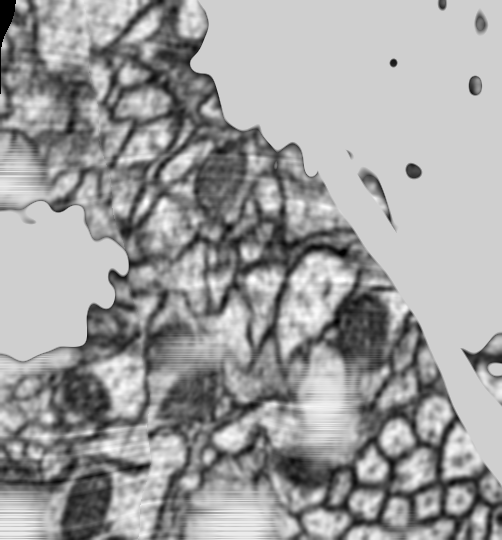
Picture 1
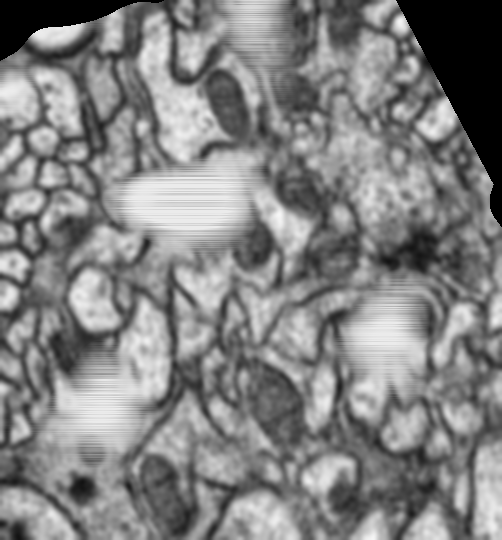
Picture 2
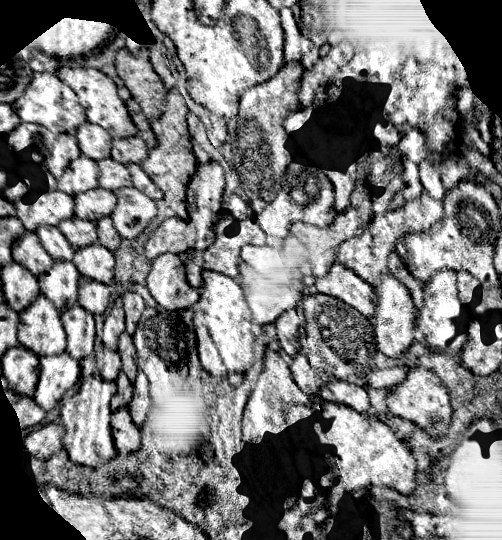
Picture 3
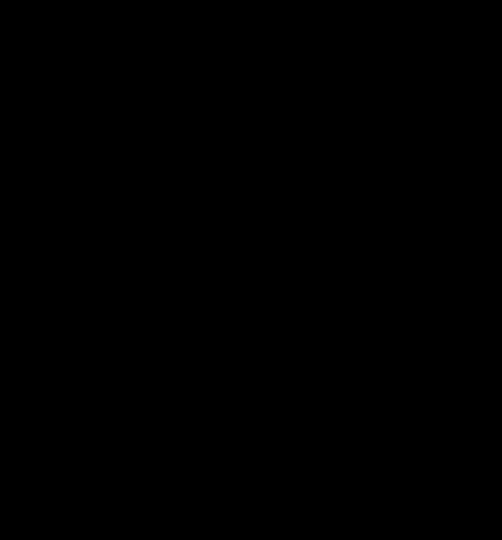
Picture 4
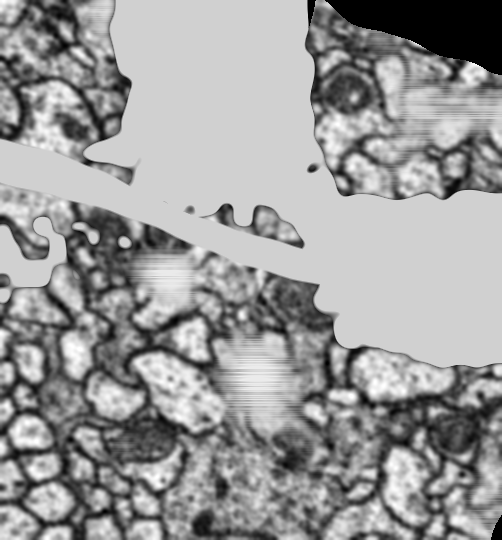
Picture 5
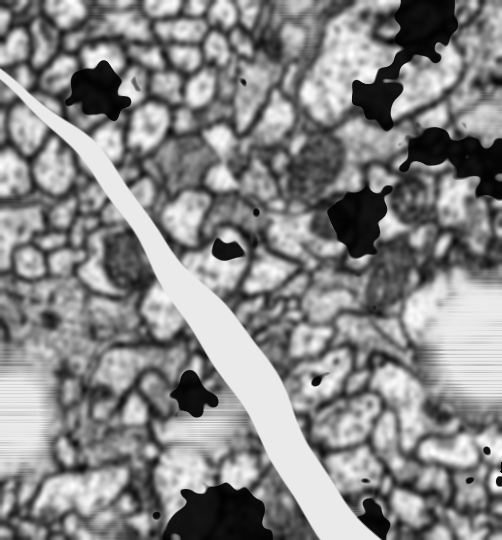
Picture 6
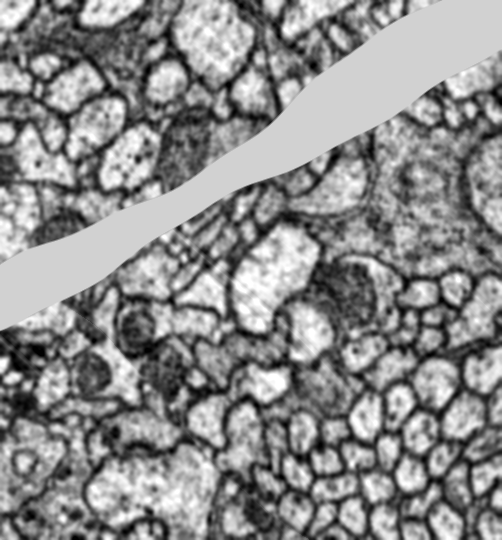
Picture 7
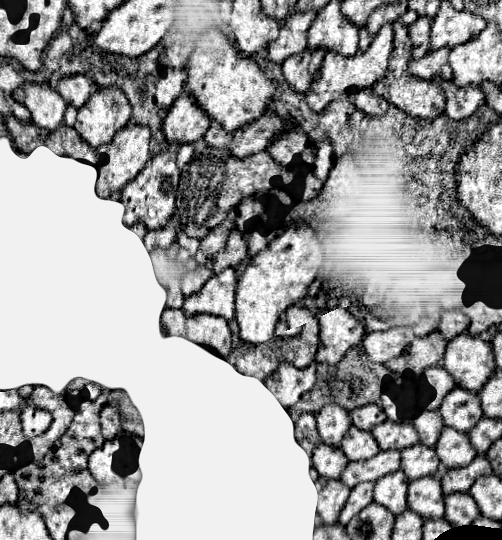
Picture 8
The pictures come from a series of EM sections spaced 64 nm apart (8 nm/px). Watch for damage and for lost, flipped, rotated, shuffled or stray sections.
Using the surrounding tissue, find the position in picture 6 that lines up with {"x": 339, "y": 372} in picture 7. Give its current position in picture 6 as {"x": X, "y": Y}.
{"x": 167, "y": 177}

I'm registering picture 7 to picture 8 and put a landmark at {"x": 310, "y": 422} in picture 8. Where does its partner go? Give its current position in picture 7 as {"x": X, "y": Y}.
{"x": 281, "y": 429}

